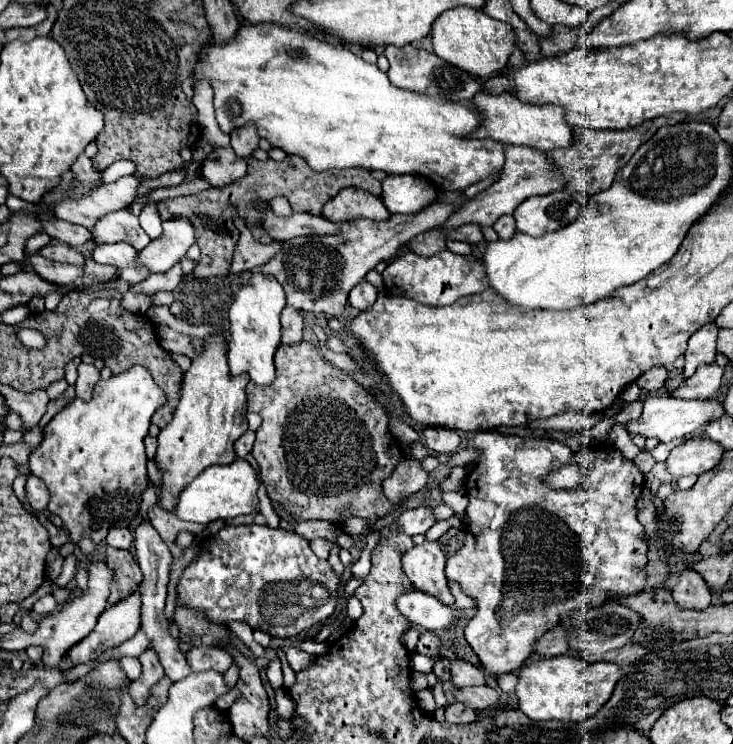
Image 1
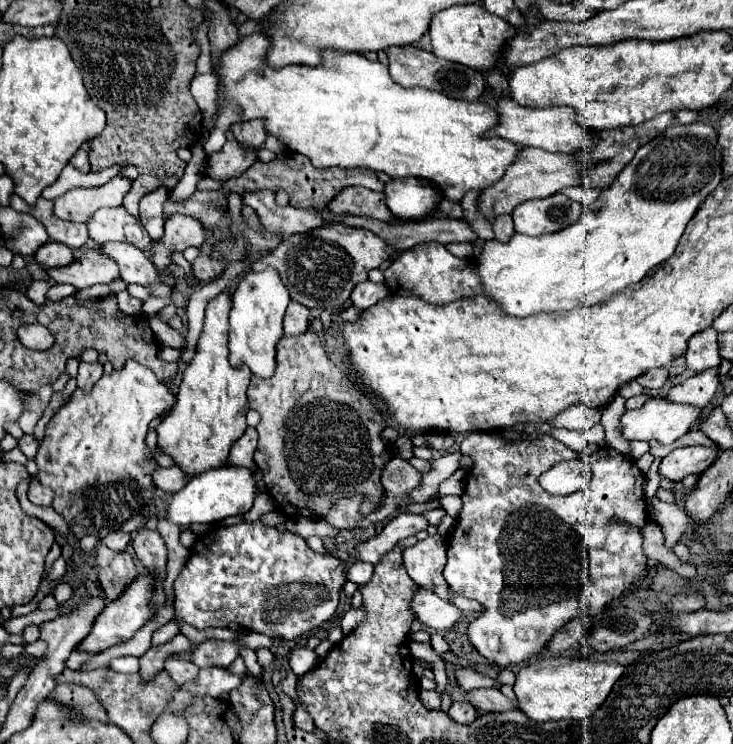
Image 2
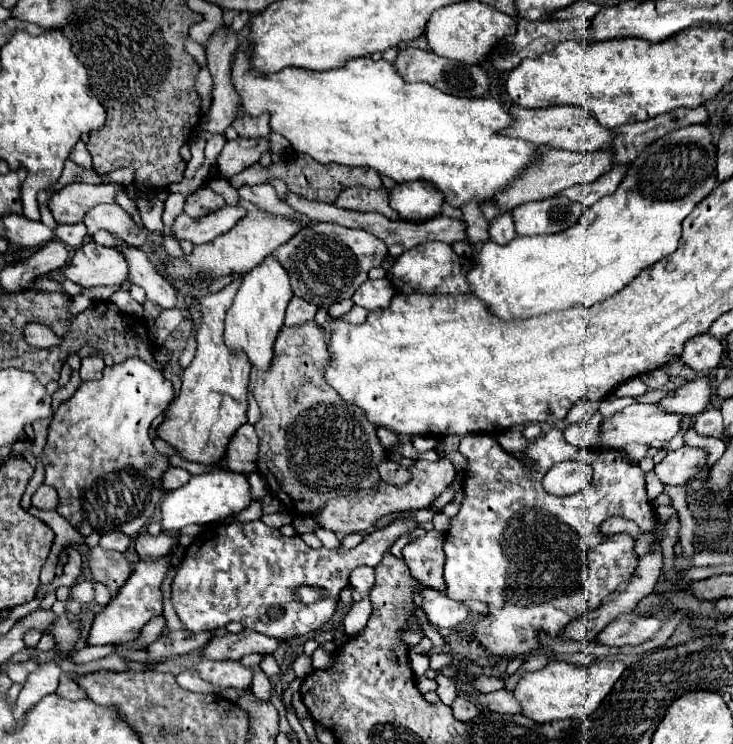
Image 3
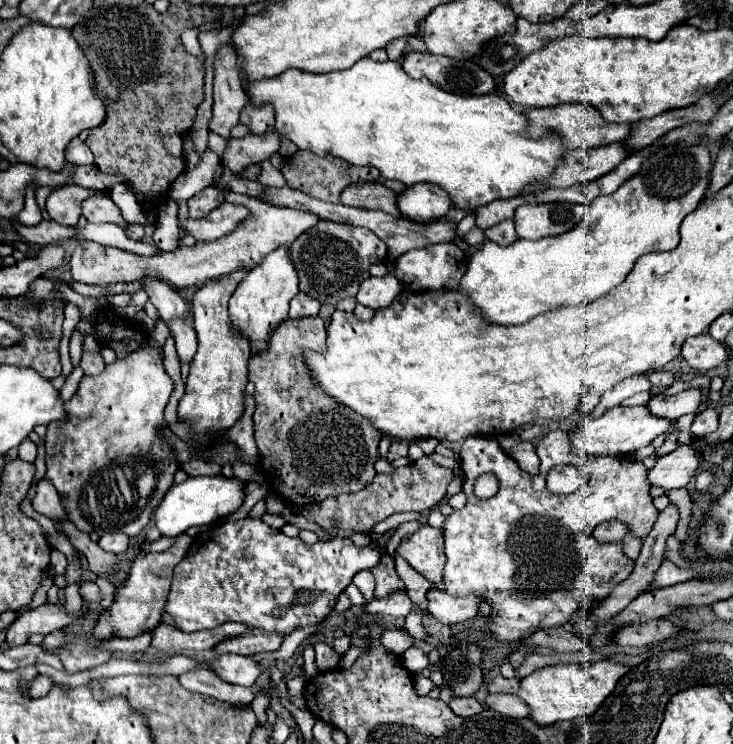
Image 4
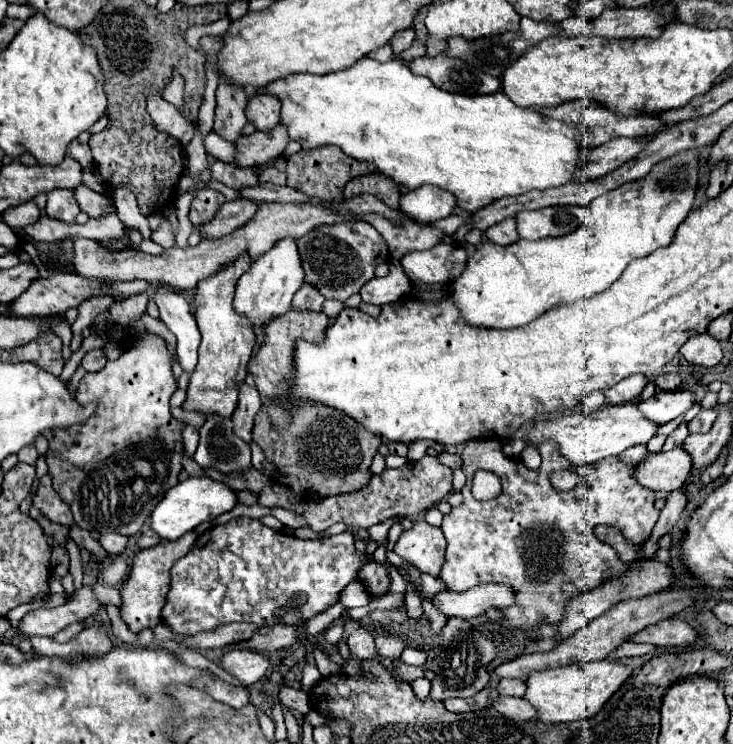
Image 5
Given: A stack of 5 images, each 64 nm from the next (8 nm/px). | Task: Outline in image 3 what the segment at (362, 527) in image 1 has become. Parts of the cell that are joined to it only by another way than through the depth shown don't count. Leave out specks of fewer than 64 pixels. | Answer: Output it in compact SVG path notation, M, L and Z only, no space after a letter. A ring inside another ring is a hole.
M386 460L378 466L380 470L380 478L386 482L386 484L392 484L392 486L404 486L412 480L412 474L408 468L404 468L400 462L396 460Z

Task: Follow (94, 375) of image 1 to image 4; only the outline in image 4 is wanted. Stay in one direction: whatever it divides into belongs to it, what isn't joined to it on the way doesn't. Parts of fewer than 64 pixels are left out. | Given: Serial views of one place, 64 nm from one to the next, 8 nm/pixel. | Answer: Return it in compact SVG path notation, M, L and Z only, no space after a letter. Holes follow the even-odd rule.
M84 352L82 356L82 362L80 362L82 370L86 376L92 376L92 374L100 374L104 370L104 360L100 354L92 354L92 352Z

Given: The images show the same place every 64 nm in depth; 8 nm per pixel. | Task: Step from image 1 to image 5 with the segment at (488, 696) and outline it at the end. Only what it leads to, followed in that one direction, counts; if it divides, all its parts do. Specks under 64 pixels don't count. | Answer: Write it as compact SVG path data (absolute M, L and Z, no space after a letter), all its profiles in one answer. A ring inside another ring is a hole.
M496 696L492 700L492 706L506 718L514 722L528 722L536 720L536 710L534 706L524 700L524 698L514 698L514 696Z

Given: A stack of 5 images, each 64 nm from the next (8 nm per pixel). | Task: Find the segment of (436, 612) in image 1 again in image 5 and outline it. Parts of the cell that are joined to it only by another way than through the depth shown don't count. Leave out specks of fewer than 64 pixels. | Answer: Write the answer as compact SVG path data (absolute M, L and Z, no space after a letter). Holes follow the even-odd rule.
M482 584L466 592L438 592L432 596L432 604L446 618L474 618L484 614L488 608L500 608L514 604L512 588L504 584Z

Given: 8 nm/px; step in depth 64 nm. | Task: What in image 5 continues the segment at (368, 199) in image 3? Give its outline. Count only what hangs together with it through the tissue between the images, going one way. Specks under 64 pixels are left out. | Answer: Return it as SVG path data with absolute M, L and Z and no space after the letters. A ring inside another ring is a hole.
M384 174L354 178L344 188L344 198L348 198L348 200L354 198L354 196L362 196L362 194L372 194L378 200L382 200L388 208L398 210L398 200L400 200L398 184L390 178L386 178Z

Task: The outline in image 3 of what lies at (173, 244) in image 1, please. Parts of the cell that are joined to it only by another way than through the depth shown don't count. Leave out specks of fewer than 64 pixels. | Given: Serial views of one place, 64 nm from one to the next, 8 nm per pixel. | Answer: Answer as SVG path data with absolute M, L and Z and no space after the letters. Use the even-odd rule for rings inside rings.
M224 206L224 208L220 208L220 210L216 210L208 216L202 216L202 218L190 218L186 214L180 214L180 216L174 218L170 234L178 242L188 240L194 246L206 244L206 242L214 240L216 236L228 232L246 214L246 209L241 206L238 206L238 208Z

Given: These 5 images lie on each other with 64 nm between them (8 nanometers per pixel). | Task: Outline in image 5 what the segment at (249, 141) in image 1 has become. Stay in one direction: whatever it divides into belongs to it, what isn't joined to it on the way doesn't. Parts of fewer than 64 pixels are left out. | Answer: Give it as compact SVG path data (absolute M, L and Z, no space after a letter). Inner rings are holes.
M256 92L248 100L246 118L254 124L256 130L268 132L280 122L280 102L266 92Z

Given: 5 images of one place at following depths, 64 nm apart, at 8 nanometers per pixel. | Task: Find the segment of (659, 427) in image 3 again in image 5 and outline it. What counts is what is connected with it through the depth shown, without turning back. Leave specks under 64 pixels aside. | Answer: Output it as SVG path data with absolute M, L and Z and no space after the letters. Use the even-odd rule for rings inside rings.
M622 404L622 406L604 406L594 412L574 412L574 414L568 412L562 418L540 422L528 432L528 442L538 448L542 442L554 440L558 442L562 456L566 456L576 466L584 466L608 456L618 456L620 452L632 446L648 444L648 440L656 434L656 430L658 424L646 420L646 416L642 416L642 412L638 412L634 404Z

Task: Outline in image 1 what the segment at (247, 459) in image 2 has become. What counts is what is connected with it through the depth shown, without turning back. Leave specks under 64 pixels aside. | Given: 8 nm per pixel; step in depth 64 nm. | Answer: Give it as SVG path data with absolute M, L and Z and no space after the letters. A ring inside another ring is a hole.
M246 432L234 444L234 451L237 458L244 458L252 452L252 444L254 444L254 432Z

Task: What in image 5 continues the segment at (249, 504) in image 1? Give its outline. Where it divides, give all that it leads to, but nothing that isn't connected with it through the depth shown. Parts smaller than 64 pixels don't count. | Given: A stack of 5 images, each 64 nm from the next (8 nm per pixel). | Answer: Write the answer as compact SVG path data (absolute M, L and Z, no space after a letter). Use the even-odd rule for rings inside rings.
M198 476L198 478L188 478L184 482L178 482L170 492L166 492L164 500L154 508L150 516L150 528L160 534L162 540L178 540L186 532L194 530L202 522L212 522L224 512L230 512L238 504L236 492L226 486L224 482L212 480L208 476Z

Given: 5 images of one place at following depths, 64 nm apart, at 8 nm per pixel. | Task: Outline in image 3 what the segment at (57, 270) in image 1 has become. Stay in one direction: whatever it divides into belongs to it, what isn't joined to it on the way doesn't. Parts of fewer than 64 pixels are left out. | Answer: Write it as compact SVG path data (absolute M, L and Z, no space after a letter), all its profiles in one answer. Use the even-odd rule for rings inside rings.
M96 242L82 244L72 262L62 270L66 280L80 284L82 288L92 286L126 286L128 284L128 264L120 252L114 248L100 246Z

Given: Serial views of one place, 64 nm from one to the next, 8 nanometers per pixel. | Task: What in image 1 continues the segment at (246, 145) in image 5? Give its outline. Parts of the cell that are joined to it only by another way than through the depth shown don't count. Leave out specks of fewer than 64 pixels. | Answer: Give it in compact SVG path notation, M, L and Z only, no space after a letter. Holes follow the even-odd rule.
M216 148L212 150L200 168L200 176L214 188L222 188L246 174L246 160L236 158L234 150L228 148Z

